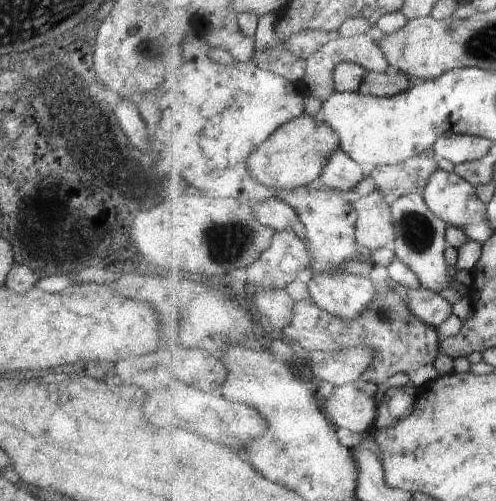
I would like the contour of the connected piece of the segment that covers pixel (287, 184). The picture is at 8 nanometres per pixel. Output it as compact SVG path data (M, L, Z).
M305 113L278 129L262 146L262 150L258 150L254 158L250 158L250 170L254 172L254 178L258 178L258 182L274 190L298 190L300 186L309 186L319 181L338 150L342 150L342 138L338 136L338 130Z

